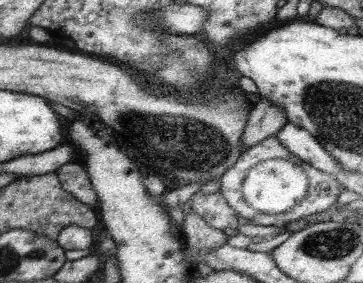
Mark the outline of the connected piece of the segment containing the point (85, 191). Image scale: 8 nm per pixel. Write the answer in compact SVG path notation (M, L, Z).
M67 163L63 167L59 167L55 171L61 187L65 191L69 191L75 199L79 199L81 203L89 205L91 209L97 207L99 199L97 199L97 193L95 189L91 187L91 181L89 181L89 175L85 173L85 167L83 165L75 165L75 163Z

